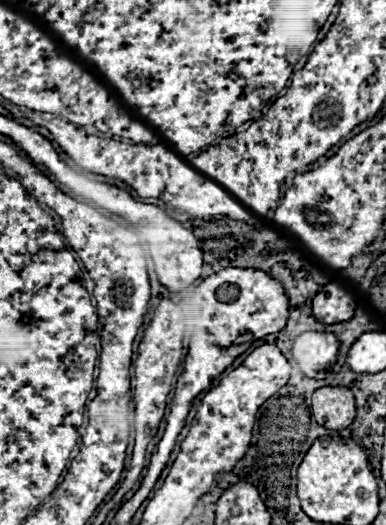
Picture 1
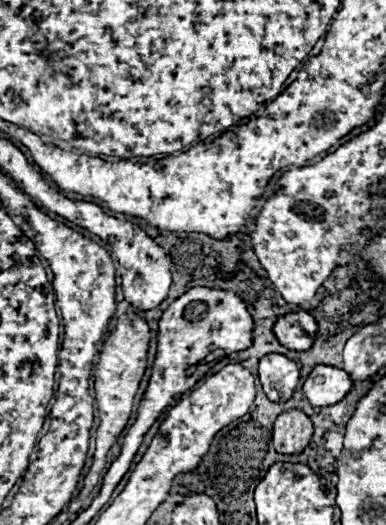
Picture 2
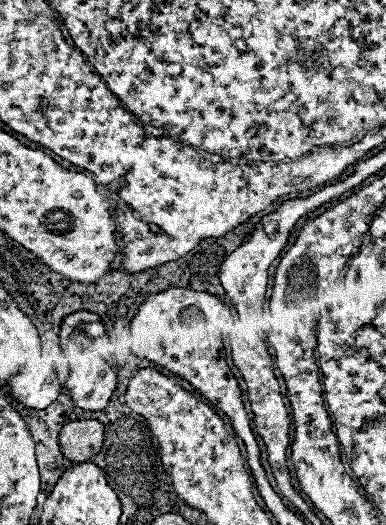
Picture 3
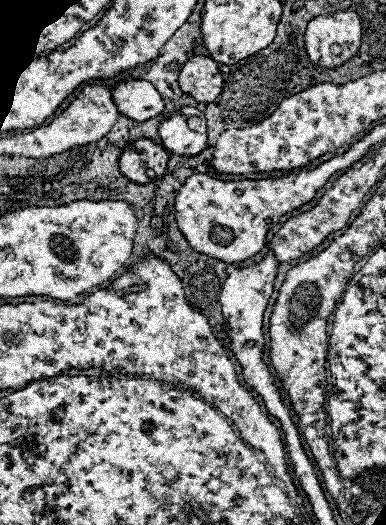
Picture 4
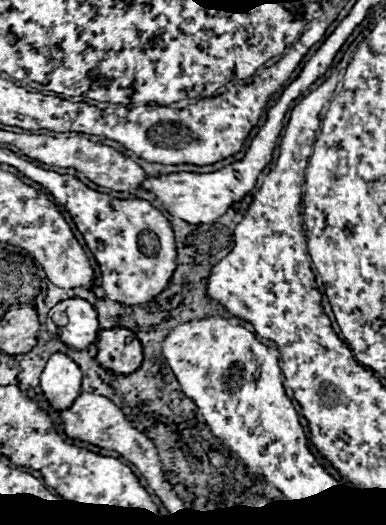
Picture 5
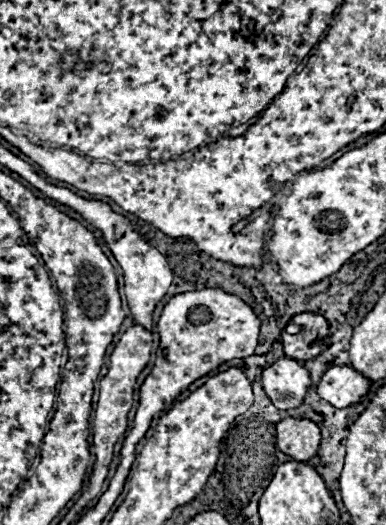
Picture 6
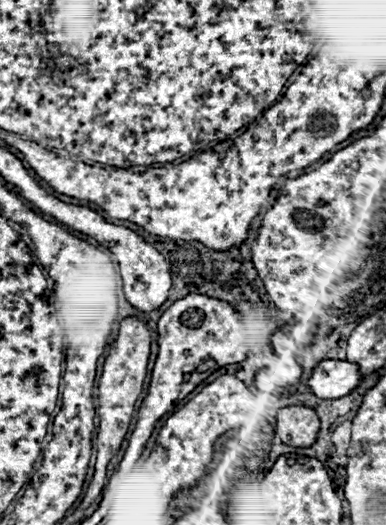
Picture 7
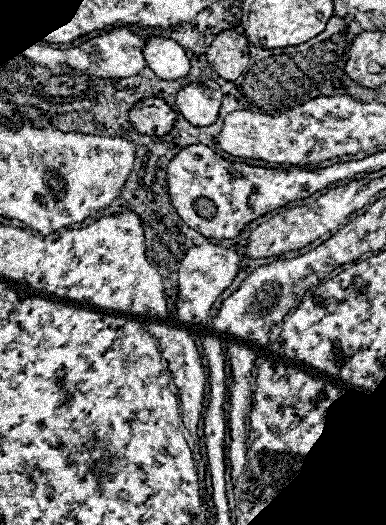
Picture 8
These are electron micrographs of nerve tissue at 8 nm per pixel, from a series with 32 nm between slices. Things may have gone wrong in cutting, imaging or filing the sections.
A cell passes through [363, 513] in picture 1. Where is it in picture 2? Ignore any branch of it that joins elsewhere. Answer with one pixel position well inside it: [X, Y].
[292, 512]

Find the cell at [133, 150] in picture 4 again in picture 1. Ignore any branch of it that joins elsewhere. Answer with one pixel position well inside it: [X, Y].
[337, 302]

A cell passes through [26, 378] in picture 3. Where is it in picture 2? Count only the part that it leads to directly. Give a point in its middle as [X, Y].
[335, 384]

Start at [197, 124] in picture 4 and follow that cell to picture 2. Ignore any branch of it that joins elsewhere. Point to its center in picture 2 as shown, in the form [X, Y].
[279, 376]

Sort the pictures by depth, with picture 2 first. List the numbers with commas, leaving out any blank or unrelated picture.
2, 7, 1, 8, 5, 4, 6, 3

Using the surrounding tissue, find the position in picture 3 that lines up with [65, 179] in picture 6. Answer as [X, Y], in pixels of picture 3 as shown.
[325, 178]

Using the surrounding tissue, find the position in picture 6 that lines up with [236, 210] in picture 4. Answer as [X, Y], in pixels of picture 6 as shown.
[199, 343]

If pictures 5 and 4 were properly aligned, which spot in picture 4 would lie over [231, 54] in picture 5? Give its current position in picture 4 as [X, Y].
[353, 397]

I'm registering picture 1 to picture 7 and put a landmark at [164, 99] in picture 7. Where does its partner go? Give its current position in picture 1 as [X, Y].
[168, 98]

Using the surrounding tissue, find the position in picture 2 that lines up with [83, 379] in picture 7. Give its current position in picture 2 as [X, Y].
[79, 372]

